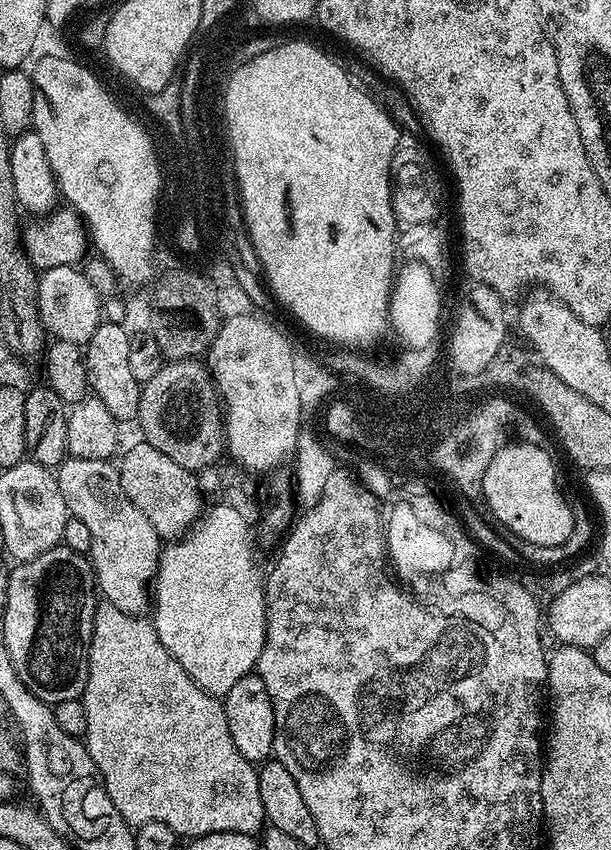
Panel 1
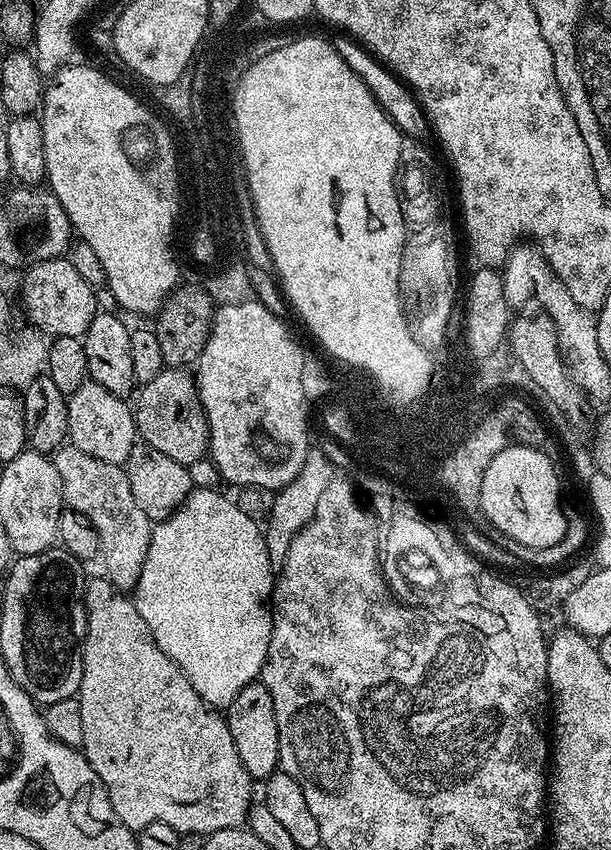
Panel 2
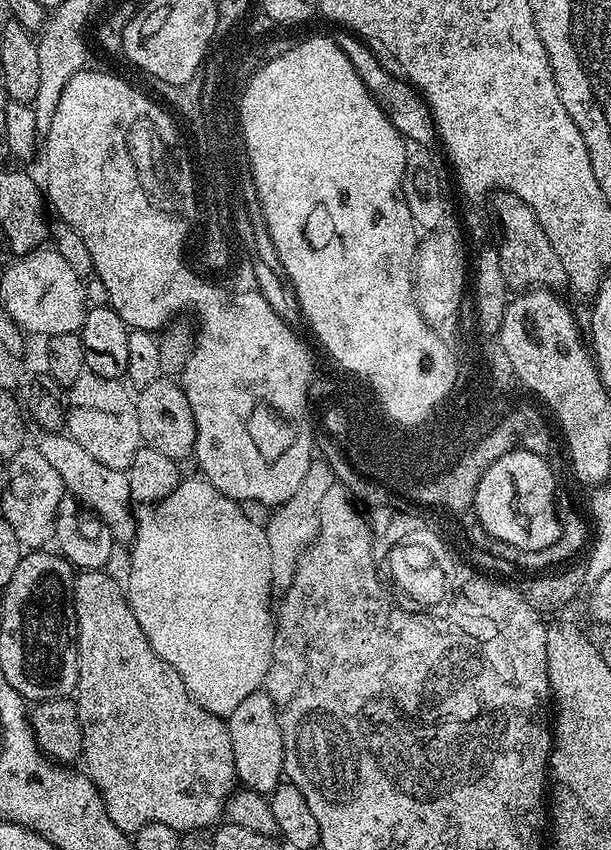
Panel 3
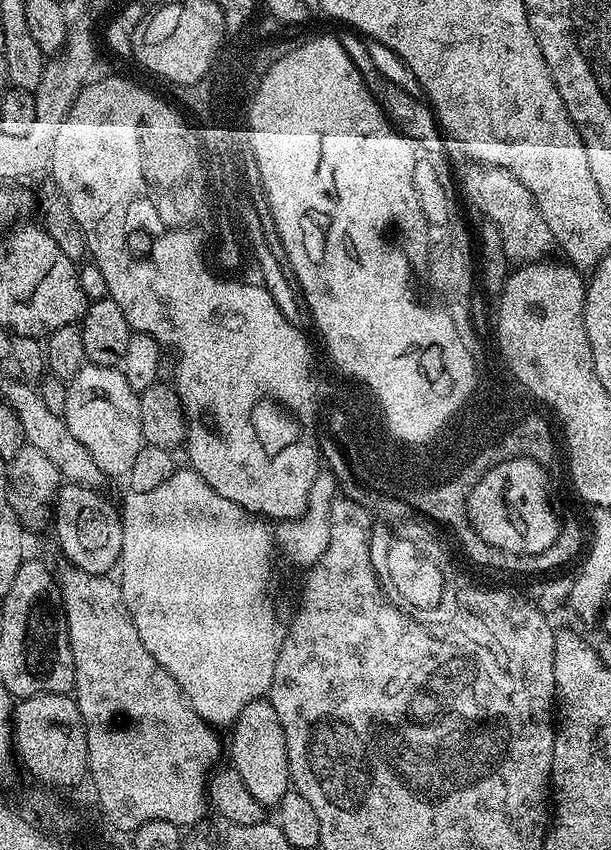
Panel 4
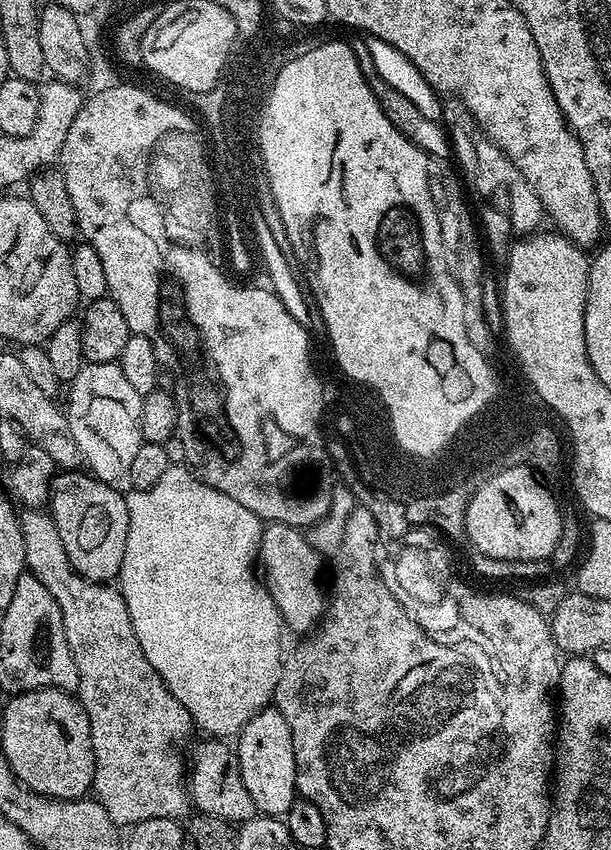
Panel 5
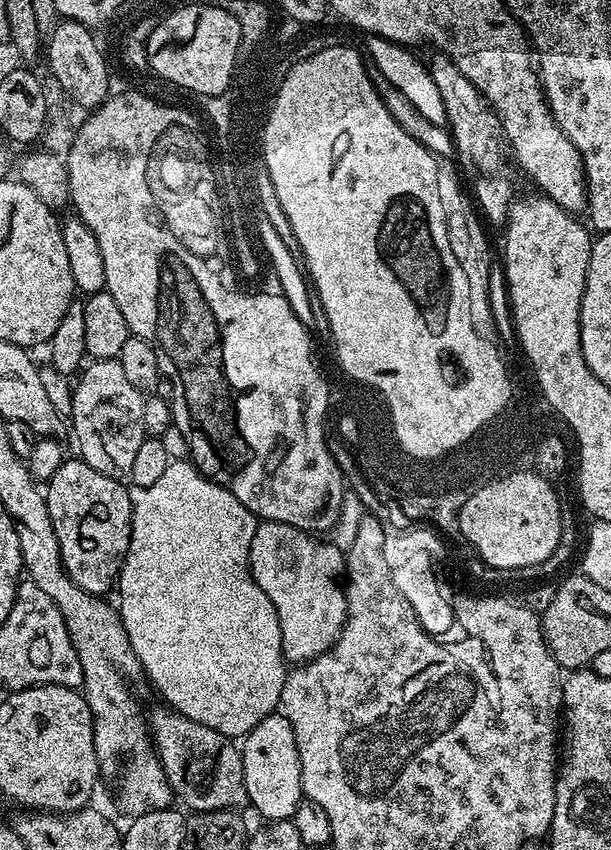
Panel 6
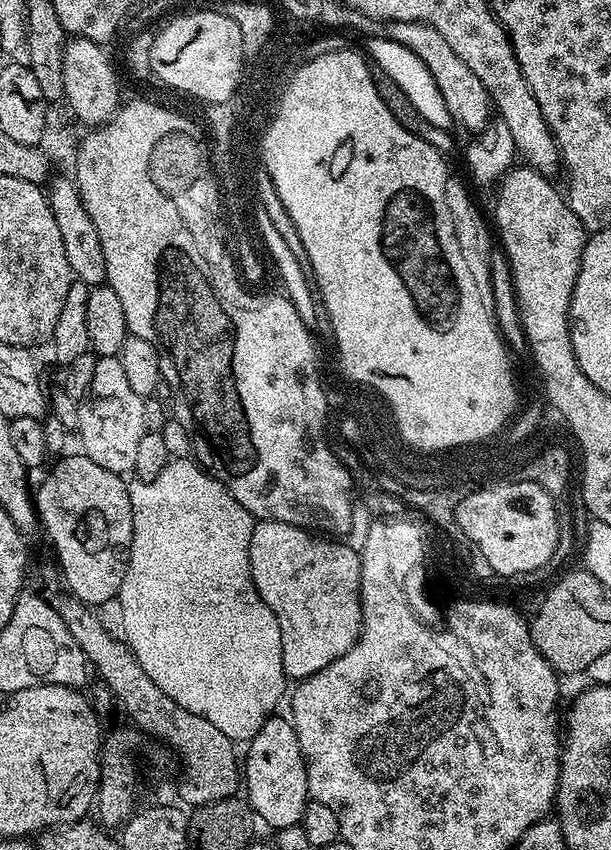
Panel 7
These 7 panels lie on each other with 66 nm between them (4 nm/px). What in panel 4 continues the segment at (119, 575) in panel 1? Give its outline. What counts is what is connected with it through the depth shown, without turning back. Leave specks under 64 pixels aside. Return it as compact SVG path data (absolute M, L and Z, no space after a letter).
M16 378L13 384L5 386L2 400L16 411L18 419L22 421L26 443L36 447L48 461L54 462L54 466L58 466L60 475L65 481L89 486L100 486L100 483L105 483L105 474L102 470L98 470L98 462L94 462L90 450L86 450L86 446L82 446L82 442L78 442L74 434L70 434L63 415L51 413L43 405L39 391L31 383Z

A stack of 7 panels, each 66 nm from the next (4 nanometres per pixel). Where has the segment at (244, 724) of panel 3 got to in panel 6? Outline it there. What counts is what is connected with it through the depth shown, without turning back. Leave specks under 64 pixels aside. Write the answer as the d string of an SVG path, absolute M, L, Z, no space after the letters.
M283 714L262 718L262 722L243 737L240 757L248 804L256 807L257 814L265 816L265 821L290 820L304 796L304 787L298 742L294 742L294 730L288 719Z

